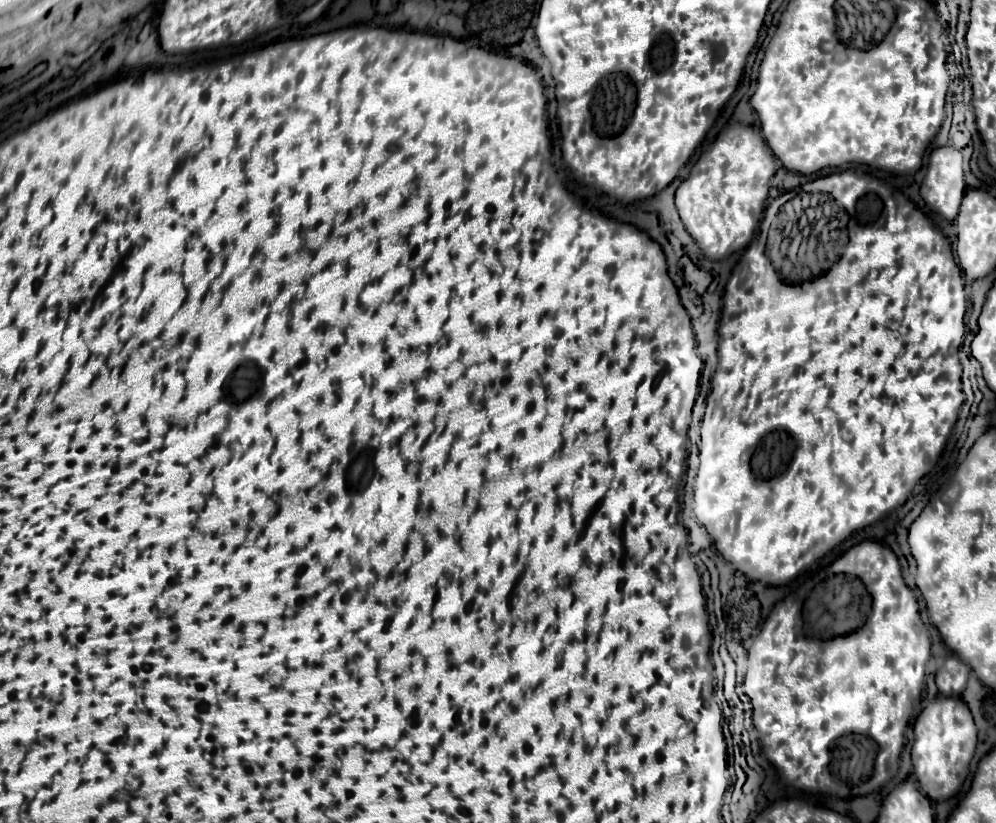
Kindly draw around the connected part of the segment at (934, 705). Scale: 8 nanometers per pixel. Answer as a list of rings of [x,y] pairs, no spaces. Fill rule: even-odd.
[[[938,695],[932,699],[914,723],[914,745],[912,745],[912,763],[914,775],[932,801],[944,801],[958,793],[962,787],[970,759],[976,751],[976,725],[968,705],[960,697]]]

